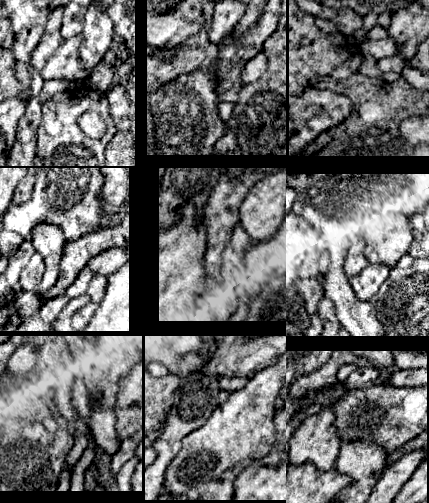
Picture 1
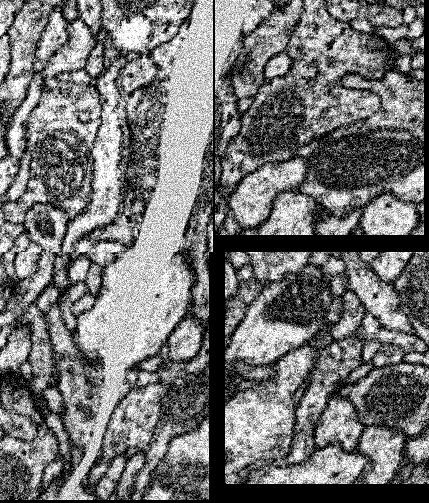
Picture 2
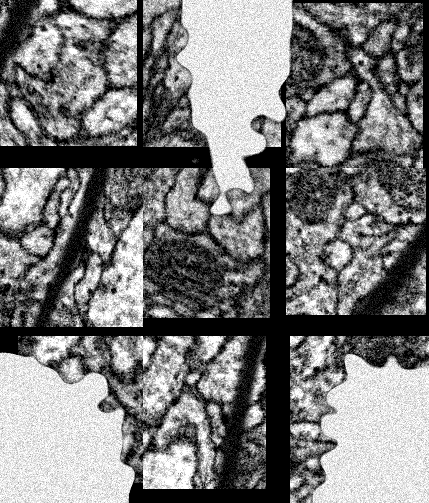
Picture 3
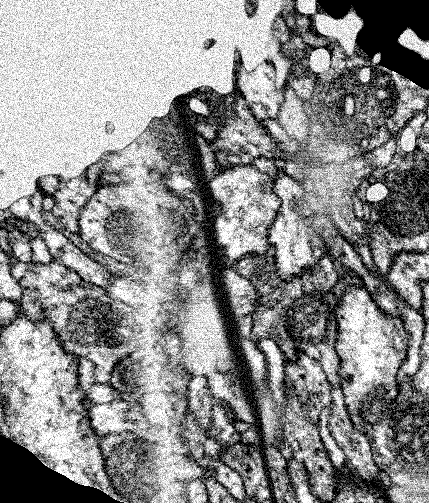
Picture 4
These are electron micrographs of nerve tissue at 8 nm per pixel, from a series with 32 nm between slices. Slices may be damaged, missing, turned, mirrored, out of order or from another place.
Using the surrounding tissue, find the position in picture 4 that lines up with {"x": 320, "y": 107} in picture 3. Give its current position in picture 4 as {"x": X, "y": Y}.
{"x": 291, "y": 106}

